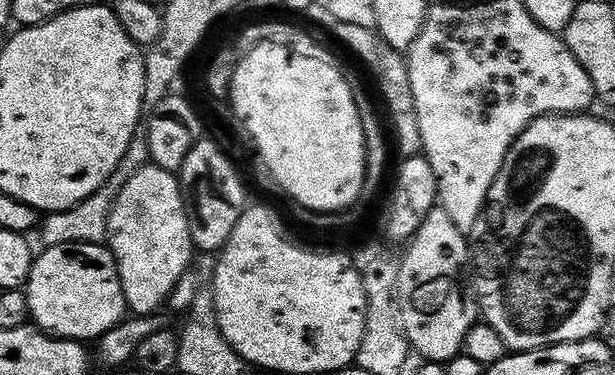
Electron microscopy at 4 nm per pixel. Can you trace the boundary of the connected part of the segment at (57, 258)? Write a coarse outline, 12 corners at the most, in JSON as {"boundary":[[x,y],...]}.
{"boundary":[[107,244],[33,256],[22,288],[36,328],[91,342],[125,320]]}

